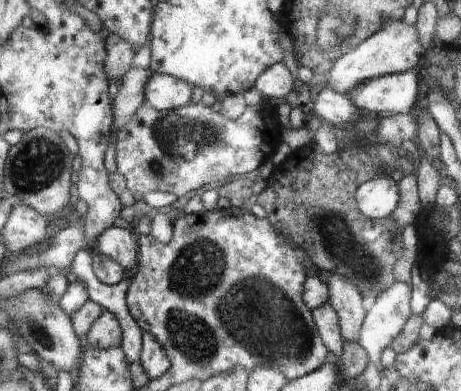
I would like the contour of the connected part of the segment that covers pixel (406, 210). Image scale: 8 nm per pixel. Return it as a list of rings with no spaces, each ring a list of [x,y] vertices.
[[[416,173],[403,176],[398,182],[398,206],[394,208],[390,218],[394,218],[398,230],[404,230],[409,224],[413,224],[416,216],[422,208],[417,192]]]

